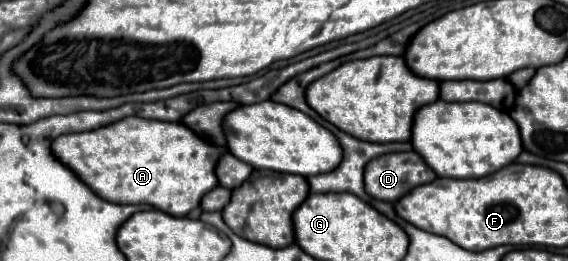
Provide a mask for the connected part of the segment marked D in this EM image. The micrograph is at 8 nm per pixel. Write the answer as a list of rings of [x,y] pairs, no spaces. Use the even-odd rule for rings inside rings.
[[[416,152],[382,154],[364,168],[364,190],[384,202],[396,202],[412,188],[428,184],[436,174]]]

